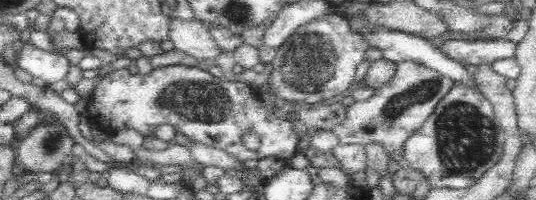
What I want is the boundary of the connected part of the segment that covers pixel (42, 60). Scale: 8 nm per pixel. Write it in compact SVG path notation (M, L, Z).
M27 39L18 43L21 52L17 58L17 64L20 69L30 73L32 77L42 79L48 87L56 81L67 81L68 69L71 63L67 60L67 56L56 51L47 51L34 47L29 44Z

